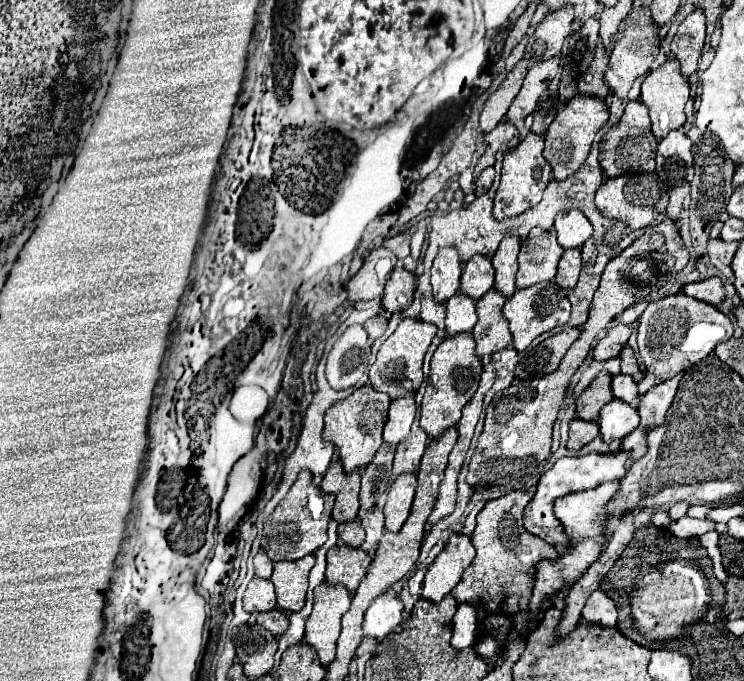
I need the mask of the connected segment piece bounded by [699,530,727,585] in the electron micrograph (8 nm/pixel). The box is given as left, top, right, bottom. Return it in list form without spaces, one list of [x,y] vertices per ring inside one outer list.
[[[710,531],[700,537],[701,545],[707,550],[710,558],[713,561],[713,571],[717,579],[723,584],[726,584],[727,573],[722,566],[722,556],[718,547],[719,533]]]

